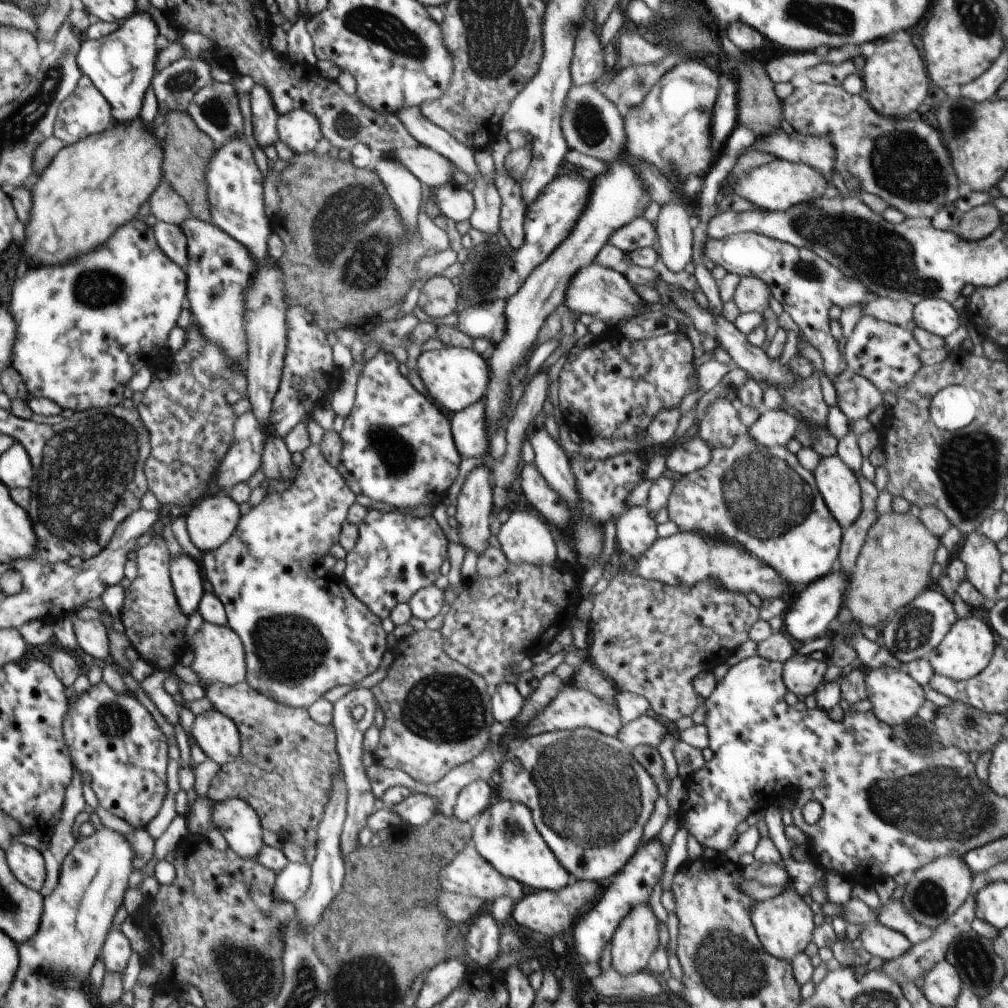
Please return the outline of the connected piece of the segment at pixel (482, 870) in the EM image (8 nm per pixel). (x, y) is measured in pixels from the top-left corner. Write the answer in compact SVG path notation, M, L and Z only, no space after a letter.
M472 843L466 845L450 861L448 866L442 867L436 883L441 890L453 892L459 895L480 898L488 904L494 902L500 896L506 896L515 903L520 902L526 895L526 888L520 881L508 878L500 874L485 858L482 858Z

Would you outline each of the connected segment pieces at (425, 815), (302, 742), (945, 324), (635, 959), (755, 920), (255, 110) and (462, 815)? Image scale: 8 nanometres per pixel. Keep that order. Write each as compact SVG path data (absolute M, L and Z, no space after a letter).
M412 793L406 800L401 800L400 804L393 806L391 810L394 810L403 822L412 826L424 826L438 814L436 800L425 793Z
M245 680L236 686L222 683L209 684L204 687L205 696L212 702L214 709L231 717L243 734L243 755L234 763L221 766L218 777L214 778L208 790L208 797L213 802L240 798L253 806L260 817L263 828L276 832L283 844L297 844L303 850L314 848L317 843L317 828L324 814L332 776L343 772L340 768L339 754L336 750L336 732L332 724L321 725L312 720L307 708L284 706L267 696L256 692Z
M926 298L915 304L913 320L922 330L944 339L962 323L961 316L952 304L939 298Z
M650 902L638 904L628 912L626 918L623 918L614 931L610 942L612 967L618 974L627 976L646 969L651 954L659 946L658 932L660 930L658 930L658 924L660 924L660 920L652 912Z
M792 883L779 896L756 901L756 906L750 912L750 920L765 952L786 962L792 962L794 956L805 952L806 947L813 942L813 930L816 925L812 910L810 905L798 895Z
M255 84L250 90L252 126L254 138L260 148L274 145L279 139L276 124L279 114L274 108L270 90L262 84Z
M477 780L468 784L466 788L462 788L454 805L455 817L462 822L467 822L476 814L484 812L488 806L492 805L492 789L495 789L493 783L483 780Z

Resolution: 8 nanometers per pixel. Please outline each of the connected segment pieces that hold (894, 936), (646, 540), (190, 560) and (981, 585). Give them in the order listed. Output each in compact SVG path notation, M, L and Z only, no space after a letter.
M878 922L865 924L859 936L862 948L871 956L878 956L884 961L900 958L912 948L912 942L904 934Z
M644 505L628 508L618 520L615 520L615 525L615 542L618 542L618 546L633 559L642 556L658 538L657 522Z
M188 549L171 564L172 588L180 610L188 617L196 612L208 588L203 568L198 566L200 563L194 559L191 549Z
M980 531L965 534L964 544L958 550L960 560L966 566L967 580L984 598L998 602L998 587L1002 584L1000 578L1003 573L1000 566L1001 553L996 544L982 536Z

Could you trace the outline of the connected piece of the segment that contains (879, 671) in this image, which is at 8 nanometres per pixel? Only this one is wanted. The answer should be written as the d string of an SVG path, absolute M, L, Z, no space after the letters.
M889 666L871 669L865 674L866 692L868 700L872 702L871 709L878 720L892 726L907 723L918 714L920 706L926 702L923 687L918 684L904 669L890 668Z

